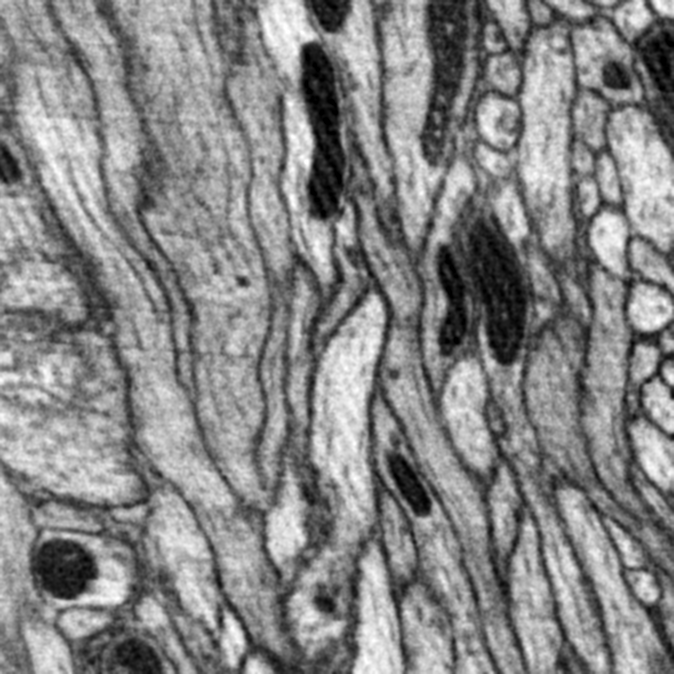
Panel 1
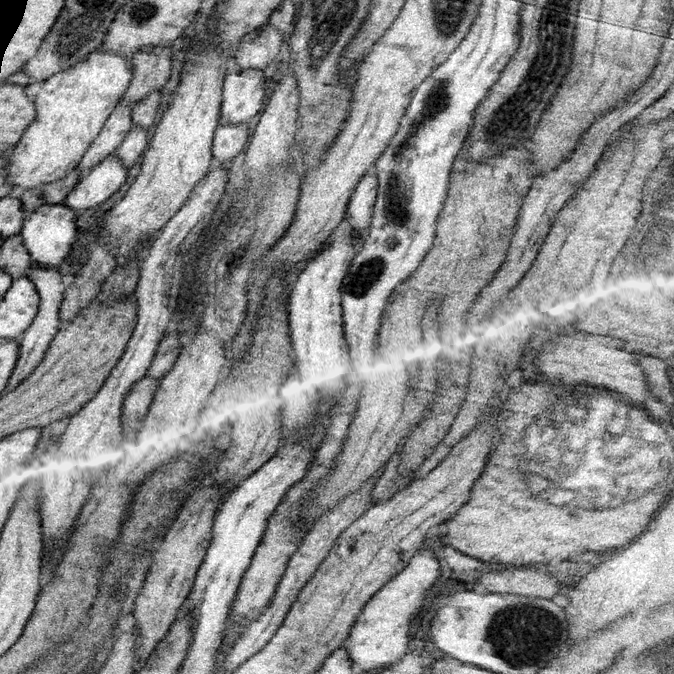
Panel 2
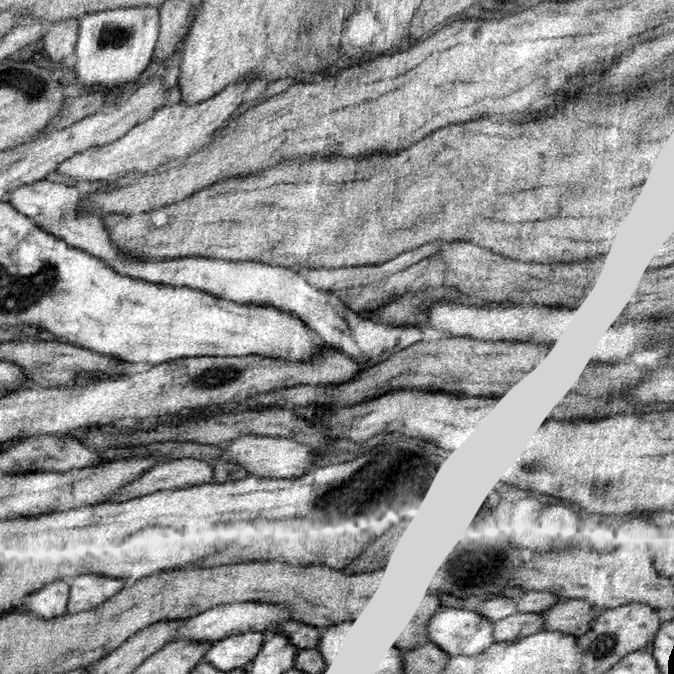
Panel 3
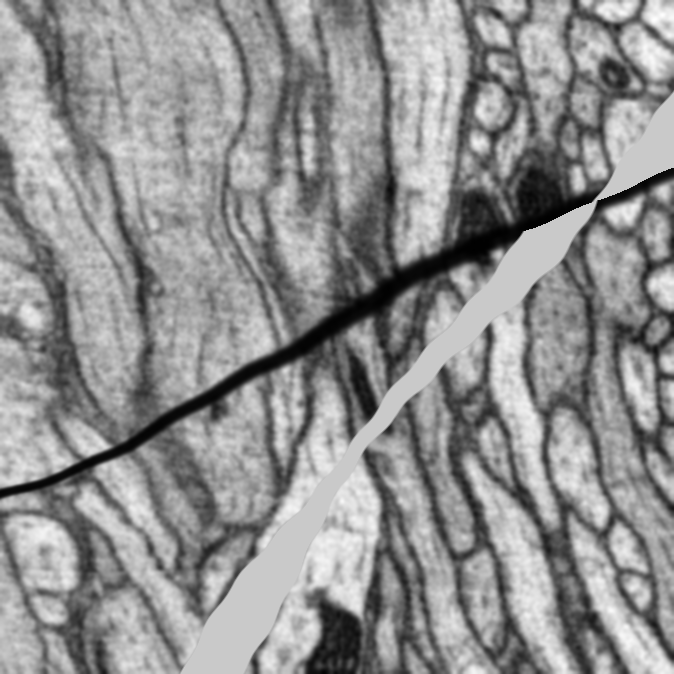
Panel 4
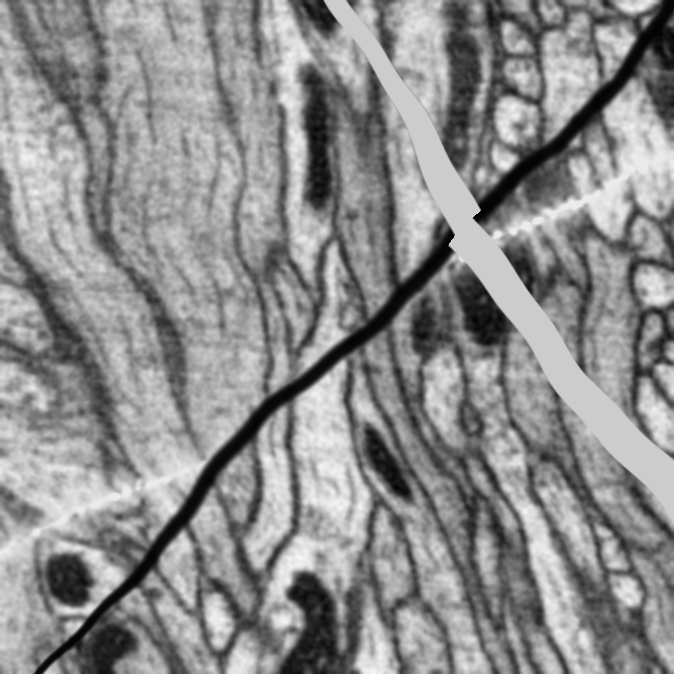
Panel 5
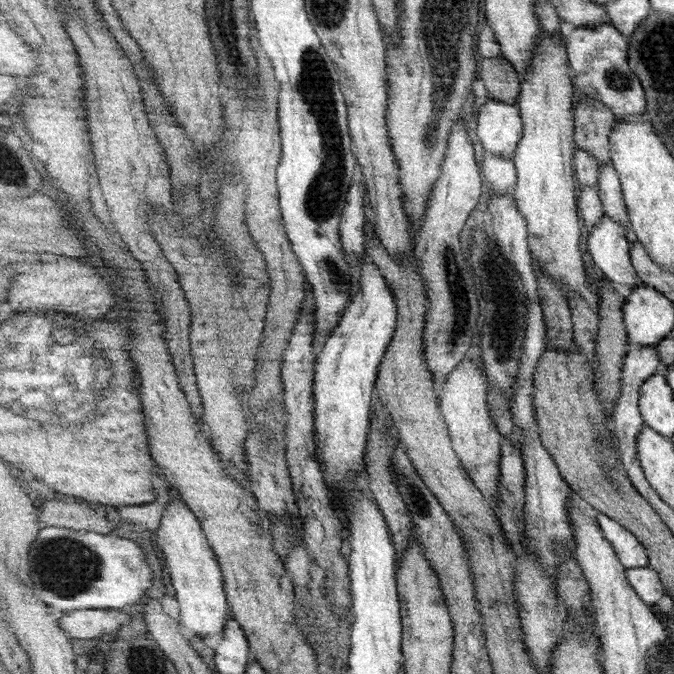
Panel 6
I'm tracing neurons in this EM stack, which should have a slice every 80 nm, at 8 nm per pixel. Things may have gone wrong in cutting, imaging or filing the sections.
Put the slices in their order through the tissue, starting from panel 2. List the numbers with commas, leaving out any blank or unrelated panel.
2, 6, 1, 5, 3, 4

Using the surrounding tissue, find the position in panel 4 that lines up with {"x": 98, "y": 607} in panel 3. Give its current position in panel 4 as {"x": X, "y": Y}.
{"x": 644, "y": 541}

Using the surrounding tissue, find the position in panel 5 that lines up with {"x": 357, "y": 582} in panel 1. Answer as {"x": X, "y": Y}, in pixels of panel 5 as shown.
{"x": 348, "y": 575}

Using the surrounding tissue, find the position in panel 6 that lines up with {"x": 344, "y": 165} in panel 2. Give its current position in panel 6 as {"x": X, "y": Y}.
{"x": 384, "y": 173}

